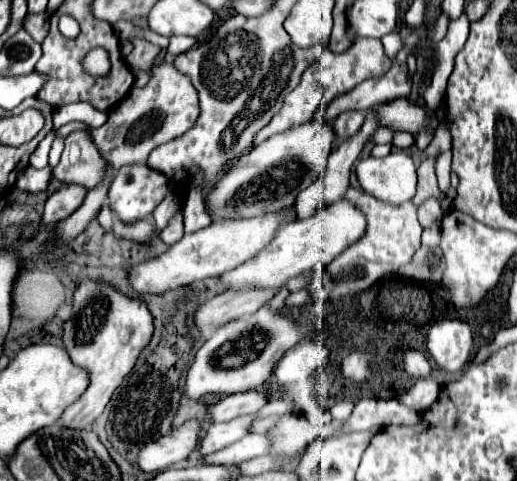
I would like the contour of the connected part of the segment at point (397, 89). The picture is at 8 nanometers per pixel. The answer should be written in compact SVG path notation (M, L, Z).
M397 62L391 66L391 70L379 78L369 78L363 84L355 86L353 90L337 96L331 104L317 110L313 120L329 120L333 122L341 112L347 110L363 110L377 104L385 104L395 98L407 98L411 92L411 80L407 66L399 66Z

